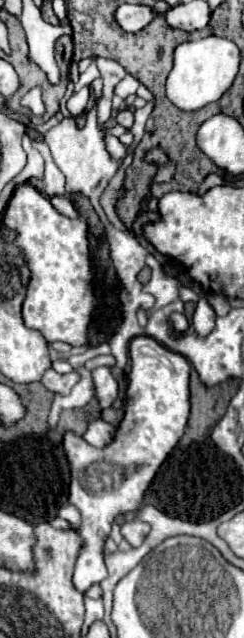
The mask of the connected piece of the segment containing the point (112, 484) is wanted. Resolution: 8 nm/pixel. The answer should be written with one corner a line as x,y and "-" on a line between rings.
135,337
129,345
129,357
131,371
126,389
125,413
111,443
97,449
75,433
65,433
63,439
63,447
71,463
69,503
81,511
79,533
85,537
85,545
73,573
73,585
81,593
107,577
103,545
111,533
113,519
139,509
145,489
153,481
161,463
183,437
189,419
187,359
161,347
151,337

